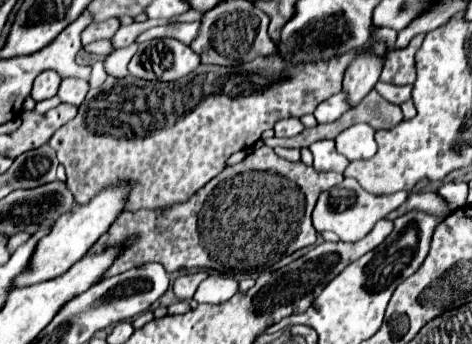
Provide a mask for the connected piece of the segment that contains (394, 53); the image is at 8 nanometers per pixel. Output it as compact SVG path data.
M416 36L406 48L402 50L388 50L386 54L386 62L384 62L384 70L380 74L382 82L390 82L390 84L414 84L416 80L416 72L414 72L414 56L422 44L424 36Z

